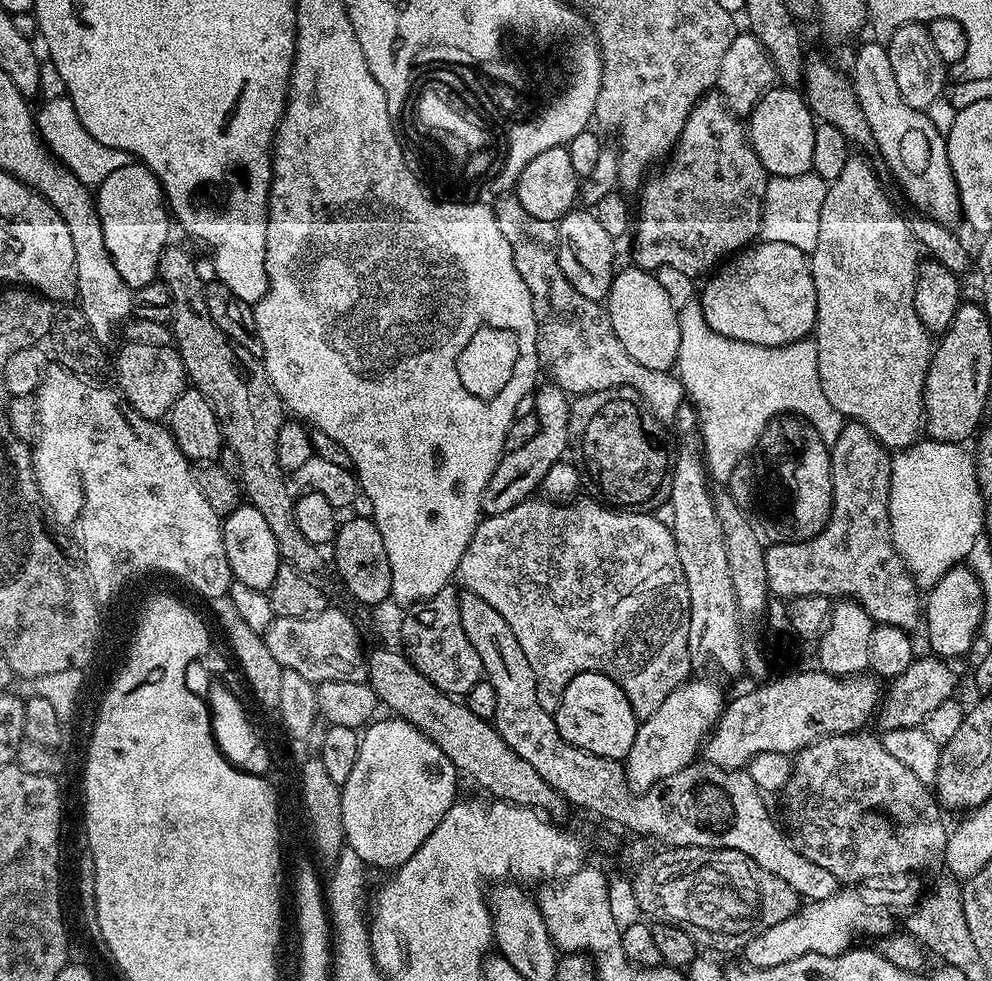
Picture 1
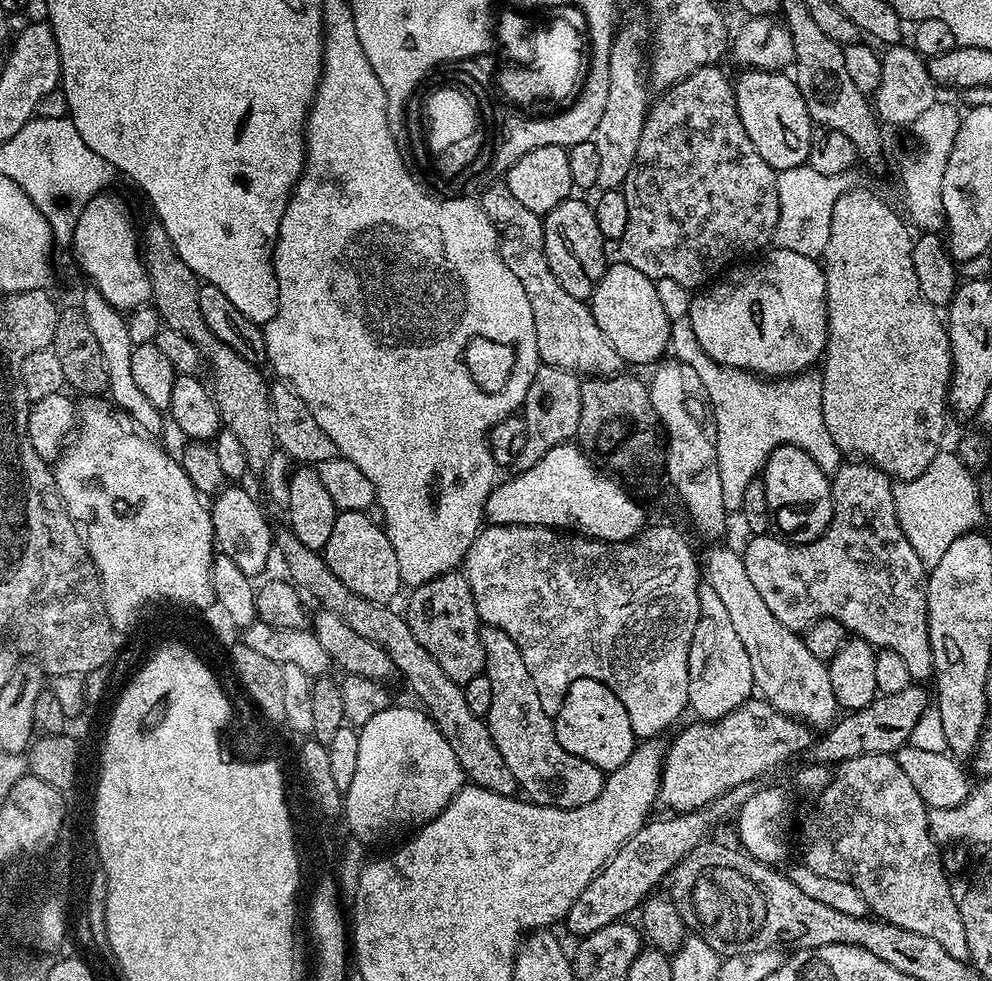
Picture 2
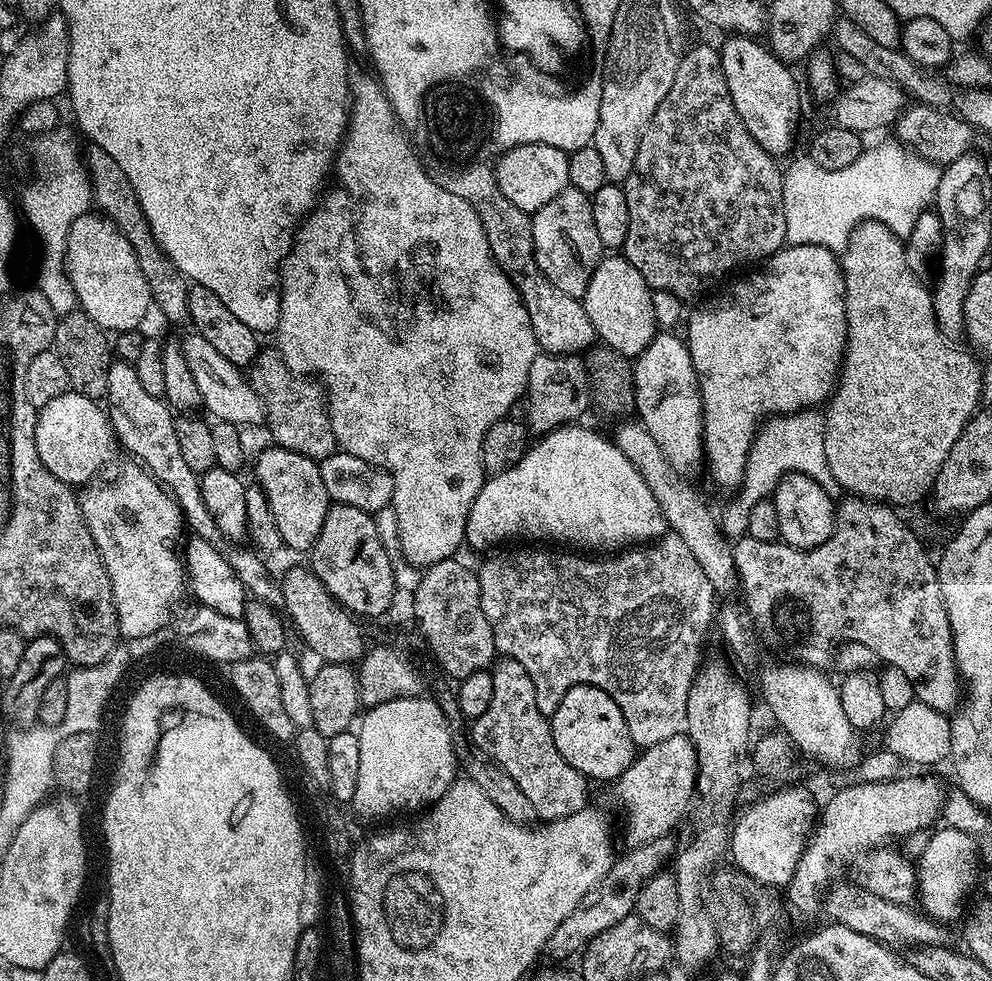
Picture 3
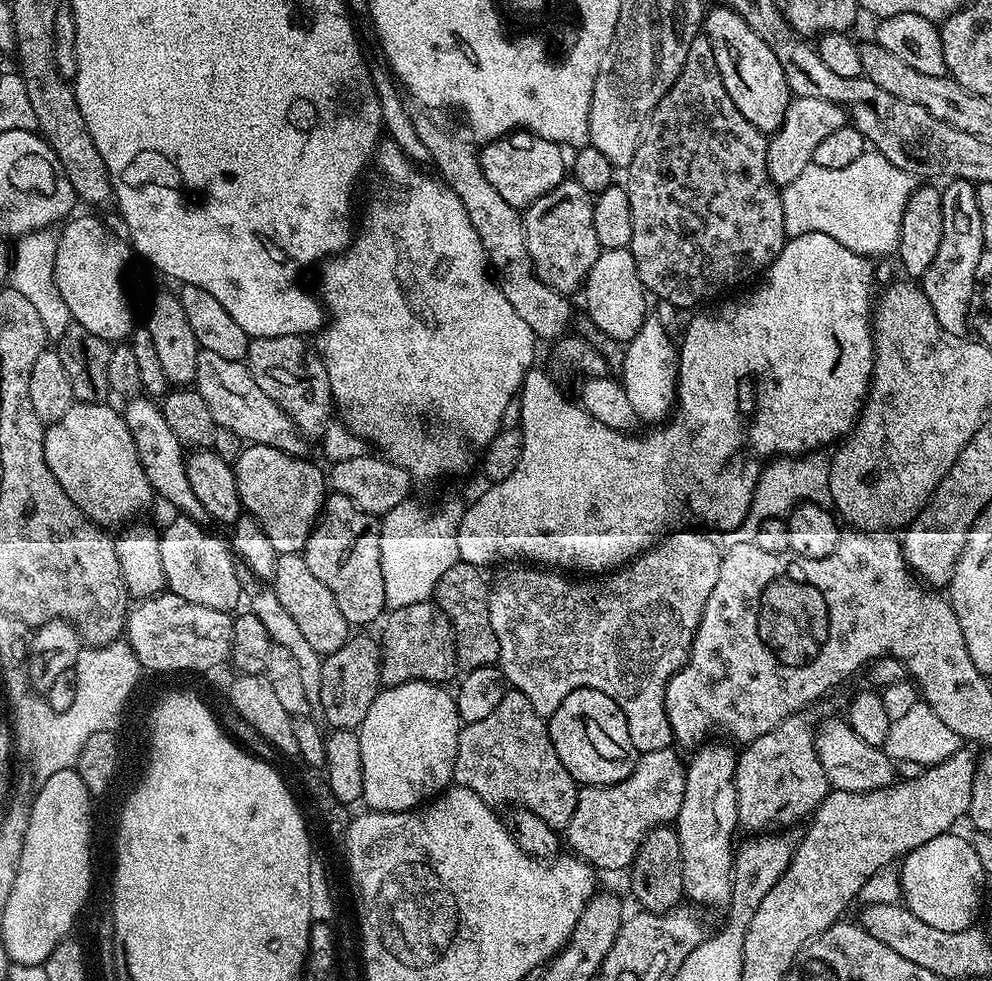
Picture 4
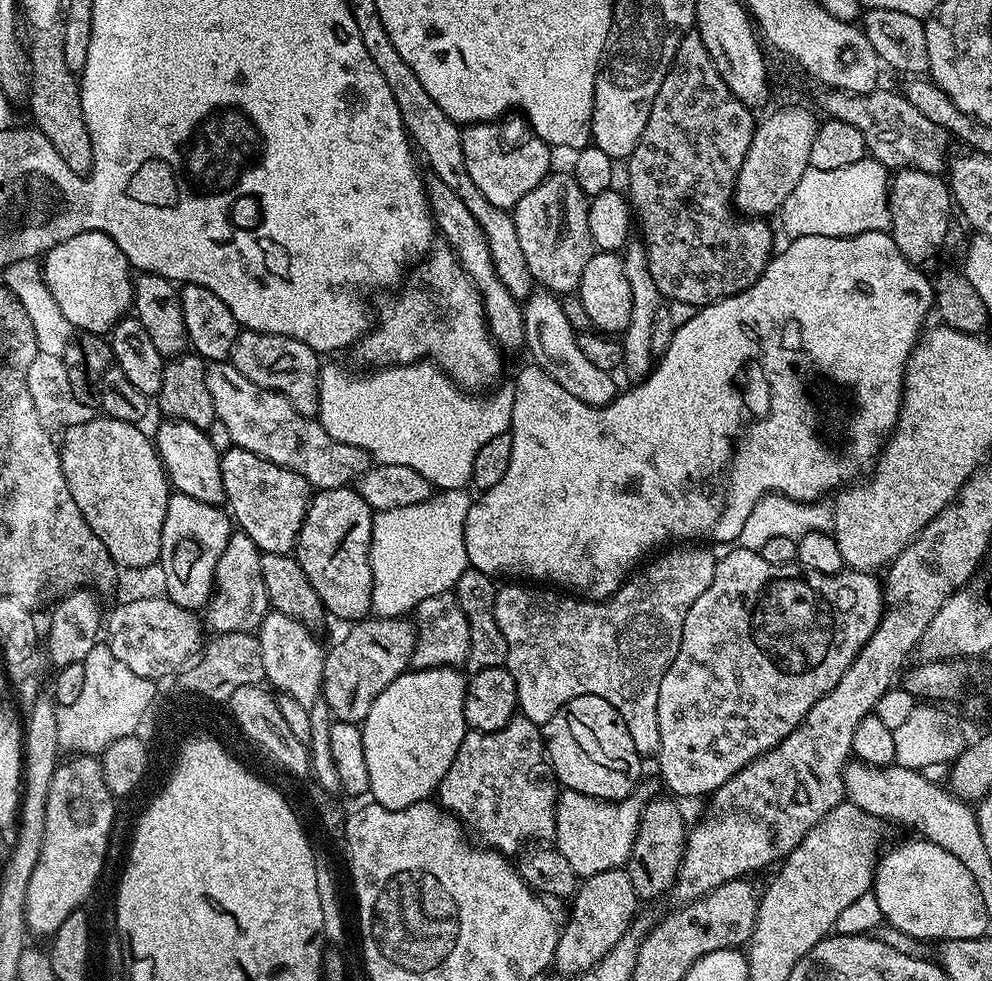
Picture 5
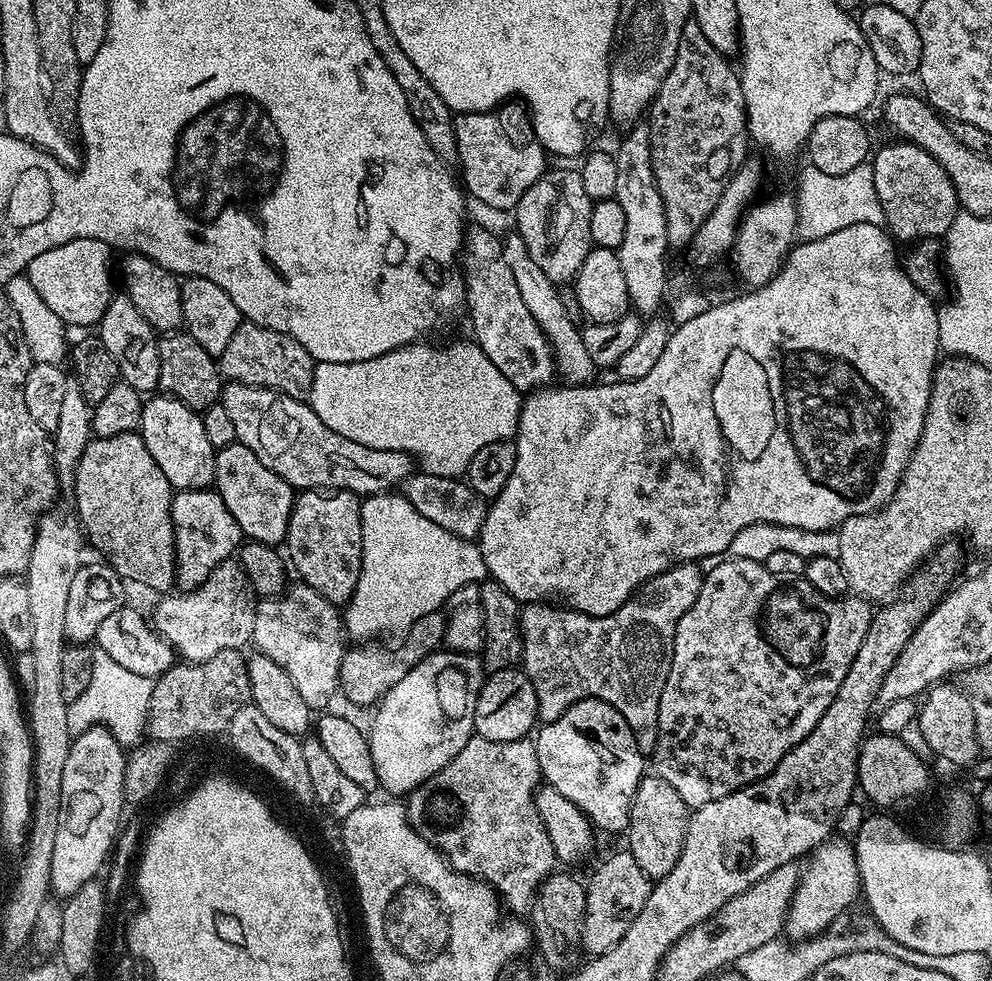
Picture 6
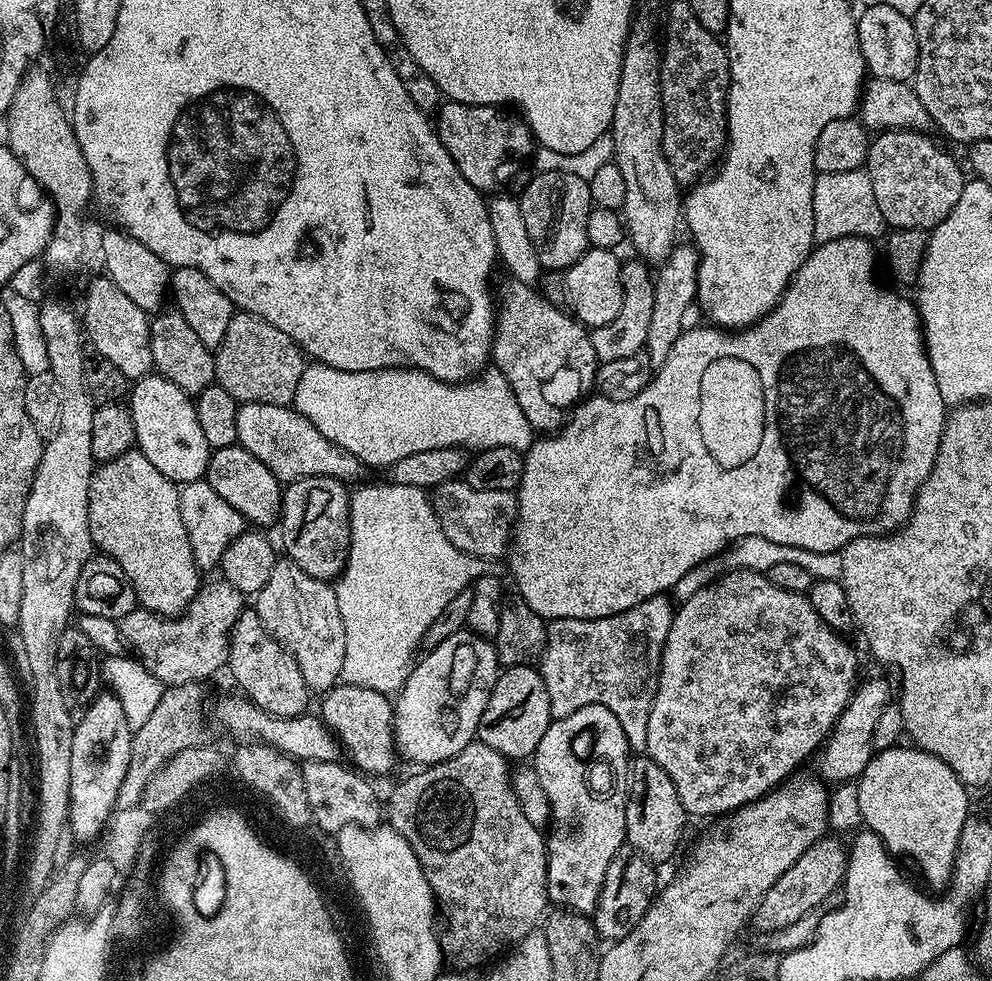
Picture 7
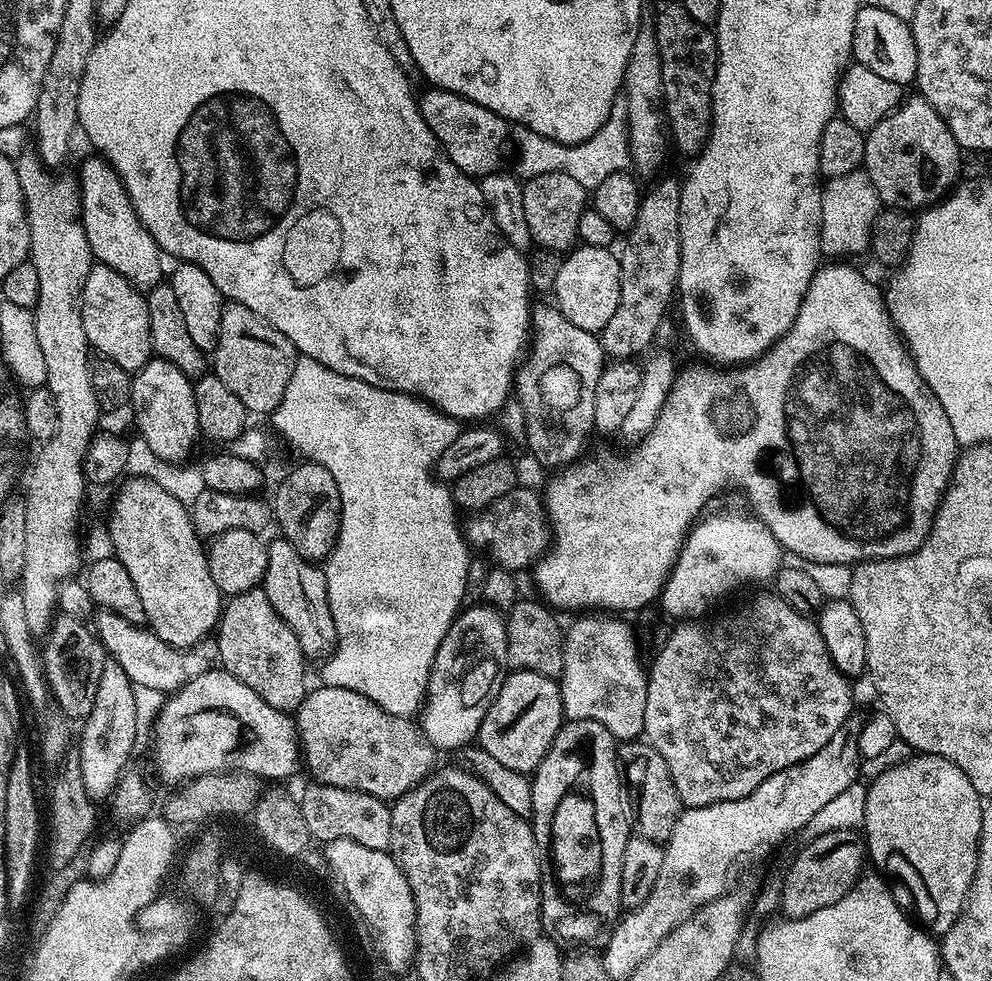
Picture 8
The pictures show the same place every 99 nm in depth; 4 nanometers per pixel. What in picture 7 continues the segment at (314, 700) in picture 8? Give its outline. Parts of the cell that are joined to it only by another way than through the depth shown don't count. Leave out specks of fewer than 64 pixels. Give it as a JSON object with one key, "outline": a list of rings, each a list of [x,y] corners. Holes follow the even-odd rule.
{"outline":[[[343,682],[323,693],[321,700],[324,701],[320,704],[318,715],[328,731],[336,737],[346,756],[349,756],[347,759],[369,777],[386,775],[398,761],[396,736],[392,732],[393,701],[378,690]]]}

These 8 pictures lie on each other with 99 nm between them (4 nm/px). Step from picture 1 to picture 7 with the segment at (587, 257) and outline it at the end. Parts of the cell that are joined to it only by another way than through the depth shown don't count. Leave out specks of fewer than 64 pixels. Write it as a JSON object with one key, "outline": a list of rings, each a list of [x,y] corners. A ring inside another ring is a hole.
{"outline":[[[536,172],[533,177],[524,193],[518,196],[530,242],[534,242],[534,250],[538,250],[541,269],[566,270],[590,247],[586,238],[586,218],[590,218],[594,205],[588,181],[569,172]]]}

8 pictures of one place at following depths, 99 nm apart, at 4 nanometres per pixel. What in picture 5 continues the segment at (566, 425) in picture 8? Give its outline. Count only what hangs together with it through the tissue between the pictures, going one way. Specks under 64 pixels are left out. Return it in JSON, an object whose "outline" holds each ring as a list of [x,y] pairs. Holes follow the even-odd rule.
{"outline":[[[429,175],[426,180],[428,189],[428,204],[432,209],[432,218],[437,229],[444,231],[447,245],[456,253],[456,259],[464,268],[464,273],[476,284],[480,292],[480,301],[484,304],[484,321],[488,323],[488,331],[497,345],[505,351],[522,348],[525,345],[524,337],[524,309],[521,301],[515,300],[502,286],[502,278],[498,278],[498,270],[494,270],[494,262],[490,258],[490,246],[486,246],[486,234],[482,226],[478,226],[474,214],[466,210],[466,205],[442,178]]]}

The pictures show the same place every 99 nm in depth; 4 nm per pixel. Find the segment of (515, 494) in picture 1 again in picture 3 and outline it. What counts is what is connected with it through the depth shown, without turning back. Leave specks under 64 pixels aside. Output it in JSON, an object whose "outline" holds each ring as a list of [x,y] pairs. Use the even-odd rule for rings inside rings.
{"outline":[[[540,352],[534,362],[530,362],[528,375],[526,423],[529,429],[533,433],[543,434],[579,421],[579,416],[590,408],[591,394],[592,383],[588,377],[588,367],[579,355],[552,356],[548,352]]]}

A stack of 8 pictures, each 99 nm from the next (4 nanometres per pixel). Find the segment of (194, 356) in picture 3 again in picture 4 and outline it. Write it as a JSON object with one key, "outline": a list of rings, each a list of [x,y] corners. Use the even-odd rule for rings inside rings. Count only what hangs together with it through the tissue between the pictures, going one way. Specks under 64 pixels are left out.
{"outline":[[[201,348],[194,387],[202,394],[202,398],[206,398],[206,406],[210,406],[210,414],[217,428],[234,430],[241,442],[274,446],[274,450],[282,450],[291,456],[309,455],[309,441],[294,426],[294,422],[290,422],[278,402],[269,398],[258,387],[258,382],[254,382],[254,378],[248,373],[247,363],[222,358],[211,350]]]}

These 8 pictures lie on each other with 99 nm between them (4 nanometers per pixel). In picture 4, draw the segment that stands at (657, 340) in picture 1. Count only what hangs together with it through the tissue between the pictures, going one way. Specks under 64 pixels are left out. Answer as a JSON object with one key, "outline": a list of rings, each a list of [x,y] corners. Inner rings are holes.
{"outline":[[[606,248],[601,251],[584,280],[583,296],[588,307],[585,308],[586,315],[594,318],[605,334],[610,334],[610,338],[623,345],[632,340],[638,330],[642,330],[642,322],[650,314],[650,296],[642,278],[638,278],[638,266],[634,266],[634,258],[628,248]]]}

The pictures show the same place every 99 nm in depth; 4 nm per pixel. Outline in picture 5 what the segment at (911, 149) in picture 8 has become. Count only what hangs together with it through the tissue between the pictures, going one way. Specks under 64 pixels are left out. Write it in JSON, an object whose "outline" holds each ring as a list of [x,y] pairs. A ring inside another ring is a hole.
{"outline":[[[901,168],[893,171],[888,186],[888,213],[892,219],[890,235],[896,248],[911,264],[923,265],[923,260],[928,260],[944,244],[948,236],[948,227],[952,224],[954,216],[954,201],[952,189],[943,175],[935,172],[923,172],[918,168]]]}

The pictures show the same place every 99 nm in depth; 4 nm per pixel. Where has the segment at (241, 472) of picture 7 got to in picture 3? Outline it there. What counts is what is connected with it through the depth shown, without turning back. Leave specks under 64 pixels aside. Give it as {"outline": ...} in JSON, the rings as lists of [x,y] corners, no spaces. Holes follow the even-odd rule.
{"outline":[[[269,446],[256,460],[255,483],[266,494],[278,525],[278,534],[282,534],[284,548],[311,553],[330,507],[319,463],[302,454],[294,454],[294,450]]]}

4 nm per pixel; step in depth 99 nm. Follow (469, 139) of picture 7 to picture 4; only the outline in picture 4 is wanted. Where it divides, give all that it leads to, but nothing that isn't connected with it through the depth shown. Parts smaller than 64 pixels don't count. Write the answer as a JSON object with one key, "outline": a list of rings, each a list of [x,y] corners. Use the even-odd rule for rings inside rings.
{"outline":[[[517,130],[498,138],[494,142],[483,145],[479,149],[482,174],[486,174],[486,182],[510,202],[510,206],[526,209],[542,194],[550,194],[554,186],[558,186],[566,178],[565,149],[553,140],[547,140],[527,130]]]}

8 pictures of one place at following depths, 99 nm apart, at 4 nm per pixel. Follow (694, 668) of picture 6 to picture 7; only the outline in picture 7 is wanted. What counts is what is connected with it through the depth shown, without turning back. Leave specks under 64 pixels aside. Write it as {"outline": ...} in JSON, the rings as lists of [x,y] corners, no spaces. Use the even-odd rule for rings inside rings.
{"outline":[[[745,568],[725,572],[720,579],[707,584],[702,590],[698,590],[698,594],[683,601],[675,609],[660,663],[660,685],[654,694],[654,706],[650,706],[650,726],[646,726],[646,754],[654,762],[658,762],[658,766],[662,766],[666,774],[670,774],[670,782],[674,782],[678,798],[682,798],[682,806],[689,817],[723,817],[750,802],[762,799],[773,788],[779,788],[799,769],[796,767],[812,751],[813,755],[823,745],[858,684],[856,652],[844,639],[841,633],[826,626],[818,610],[810,606],[805,593],[782,590],[774,586],[774,582],[770,582],[765,573],[751,572]]]}

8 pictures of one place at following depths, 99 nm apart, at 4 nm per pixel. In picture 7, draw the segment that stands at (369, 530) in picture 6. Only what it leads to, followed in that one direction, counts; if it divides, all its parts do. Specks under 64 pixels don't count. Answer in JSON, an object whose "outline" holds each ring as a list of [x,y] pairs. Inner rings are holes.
{"outline":[[[391,482],[368,484],[365,488],[360,488],[357,492],[353,491],[351,493],[348,509],[350,510],[350,550],[348,551],[348,561],[334,584],[336,597],[338,598],[338,611],[342,614],[342,626],[346,626],[346,654],[344,655],[340,675],[345,684],[362,686],[363,688],[378,690],[385,694],[396,694],[403,688],[408,675],[412,673],[413,663],[418,656],[416,647],[419,649],[423,645],[427,628],[434,622],[438,614],[442,614],[442,610],[446,610],[446,606],[449,605],[450,600],[455,595],[458,595],[463,588],[469,587],[486,572],[486,564],[485,561],[478,560],[475,556],[458,550],[458,546],[454,546],[454,542],[450,542],[450,538],[446,538],[446,534],[440,525],[440,519],[437,518],[432,509],[429,493],[423,488],[402,486]]]}

